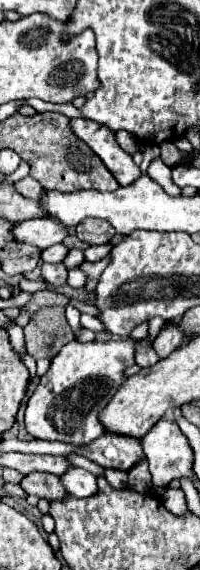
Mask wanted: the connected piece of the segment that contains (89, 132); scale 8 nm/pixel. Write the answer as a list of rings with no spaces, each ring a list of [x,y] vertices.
[[[73,119],[71,129],[75,129],[75,135],[79,135],[79,139],[83,139],[99,155],[119,185],[131,185],[141,177],[141,169],[133,163],[131,155],[117,145],[111,129],[89,119]]]

